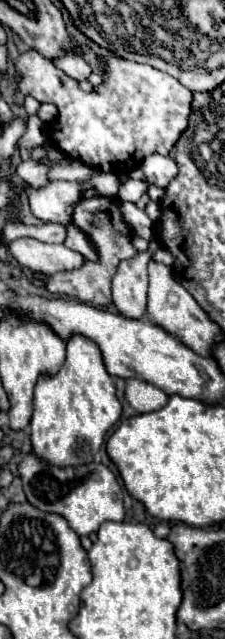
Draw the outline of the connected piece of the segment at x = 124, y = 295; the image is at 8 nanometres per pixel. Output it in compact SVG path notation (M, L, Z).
M150 241L150 247L130 260L122 260L112 278L112 298L114 306L126 318L142 318L146 312L146 292L148 292L148 260L160 242Z

